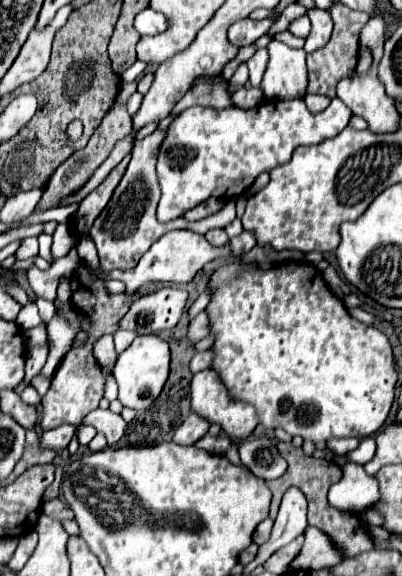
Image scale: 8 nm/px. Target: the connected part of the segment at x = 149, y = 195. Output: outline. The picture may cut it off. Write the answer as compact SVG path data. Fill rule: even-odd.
M157 129L155 133L151 133L145 139L135 143L133 153L131 153L131 163L129 163L121 183L117 185L109 205L103 209L103 213L93 223L91 237L97 245L101 267L107 269L107 271L133 269L133 265L137 265L137 261L149 249L149 245L153 245L153 241L157 241L157 237L165 235L167 231L189 229L193 233L205 235L211 229L225 229L235 219L235 203L229 201L215 215L209 215L209 217L205 217L201 221L195 221L195 223L191 223L187 219L175 219L175 221L169 221L169 223L159 223L157 221L155 211L157 211L157 203L159 203L159 197L161 197L161 189L159 189L155 165L157 165L159 147L161 147L165 135L167 135L167 129Z

